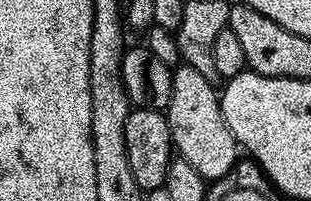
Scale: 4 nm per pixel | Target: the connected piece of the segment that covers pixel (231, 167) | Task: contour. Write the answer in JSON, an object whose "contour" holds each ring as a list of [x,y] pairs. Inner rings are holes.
{"contour":[[[180,65],[173,70],[171,84],[171,100],[167,111],[173,149],[199,176],[206,180],[221,178],[224,174],[232,175],[239,161],[237,137],[227,128],[225,117],[221,111],[219,90],[214,83],[207,80],[195,68]]]}

